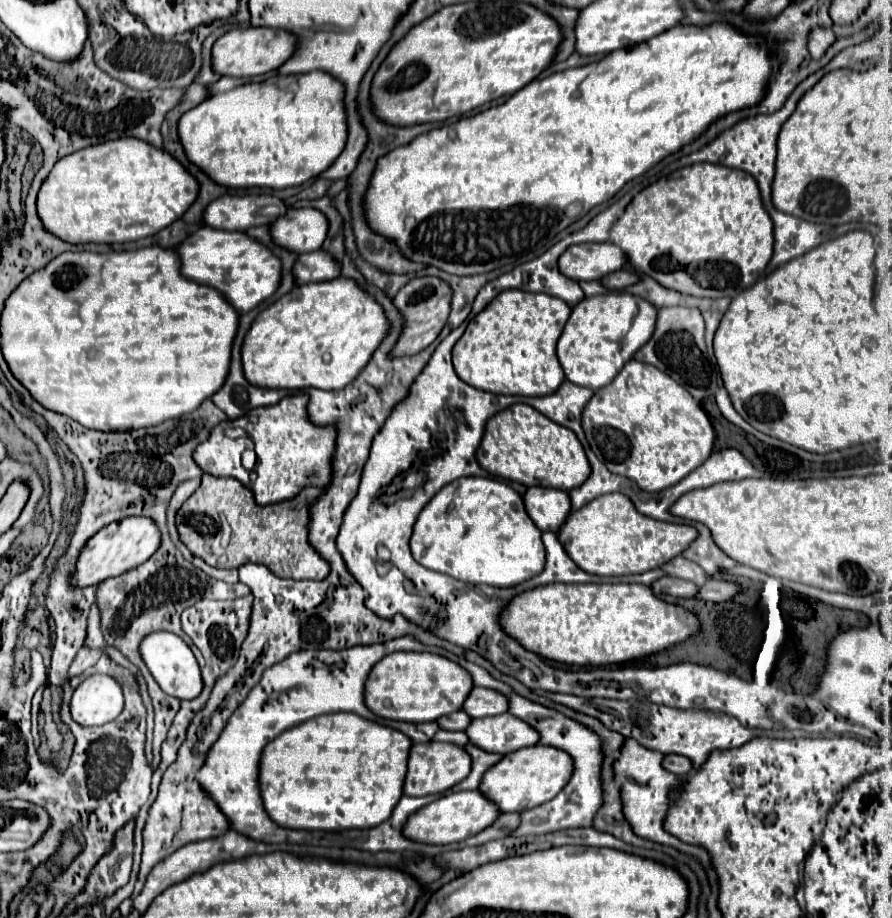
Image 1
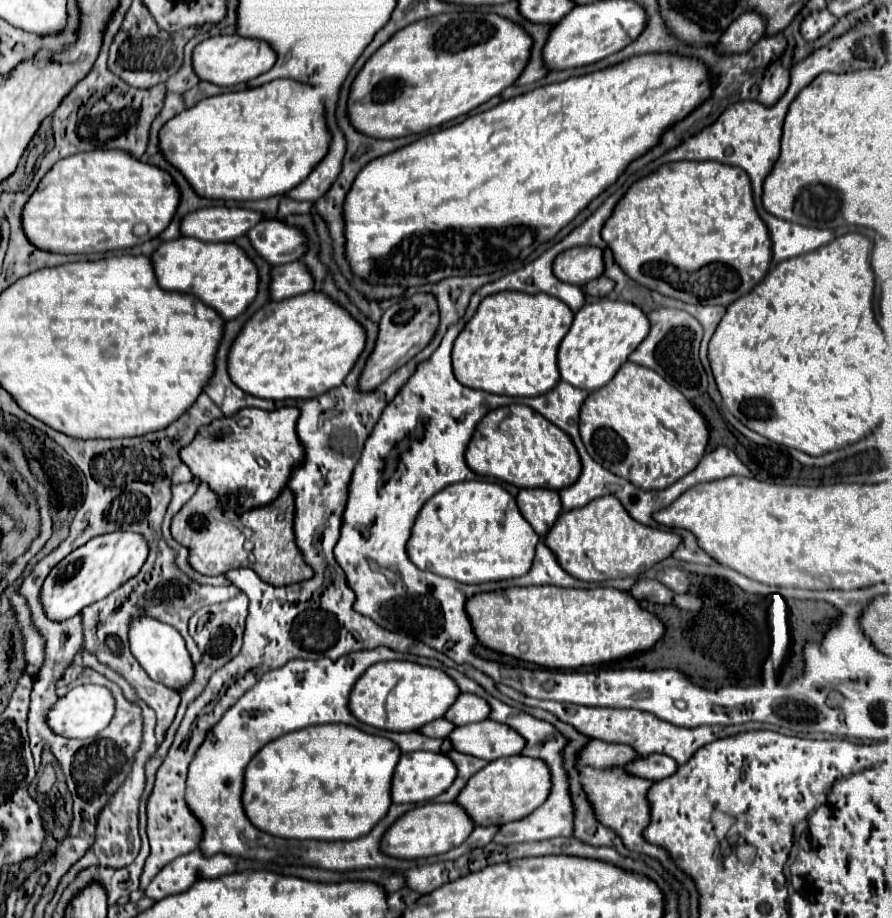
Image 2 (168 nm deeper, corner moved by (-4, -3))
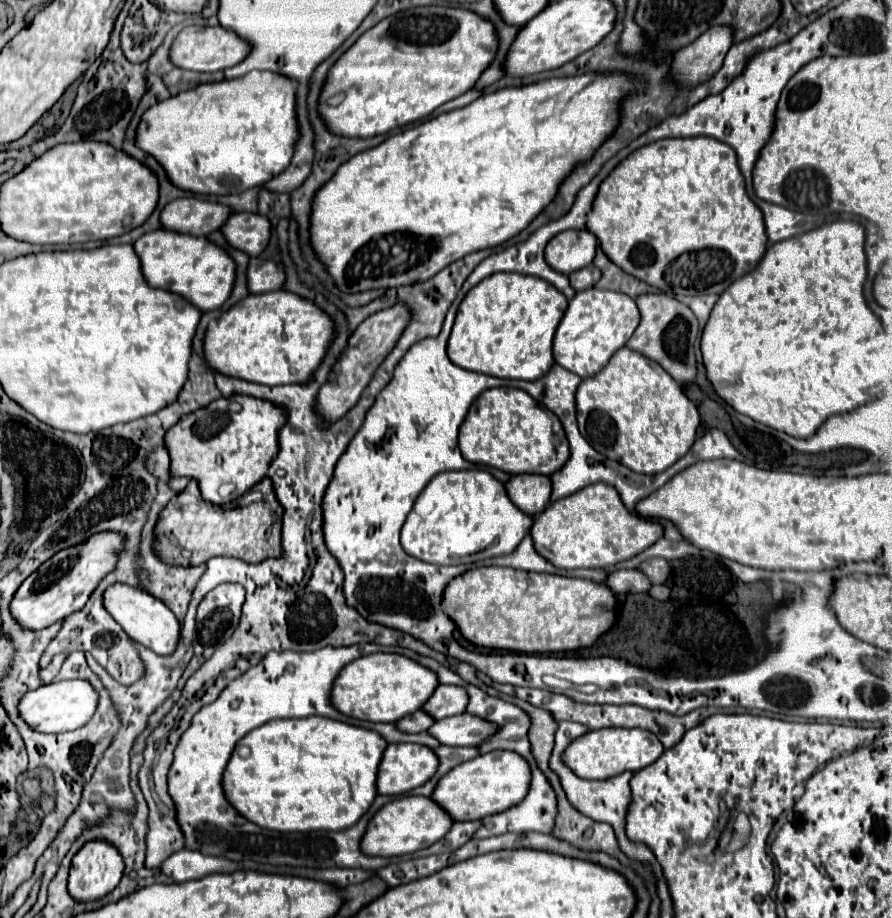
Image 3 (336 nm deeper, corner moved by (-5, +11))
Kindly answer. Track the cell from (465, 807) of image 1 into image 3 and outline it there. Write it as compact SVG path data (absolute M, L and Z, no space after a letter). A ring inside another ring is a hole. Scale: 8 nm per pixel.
M401 796L389 804L385 804L369 822L365 832L365 852L369 856L403 856L413 854L421 848L427 848L439 842L453 826L451 816L427 796Z

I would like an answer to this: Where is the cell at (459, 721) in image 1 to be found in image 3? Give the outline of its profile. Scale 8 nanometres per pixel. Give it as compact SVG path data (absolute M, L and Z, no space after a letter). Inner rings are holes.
M423 710L423 712L415 712L413 716L405 716L405 720L397 722L397 726L403 732L425 732L425 730L429 730L433 726L433 722L435 722L435 718L429 716Z

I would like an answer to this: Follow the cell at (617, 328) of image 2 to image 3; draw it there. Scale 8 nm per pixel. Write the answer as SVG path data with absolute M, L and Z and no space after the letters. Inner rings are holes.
M599 288L581 290L569 302L569 308L555 332L553 340L555 362L581 378L589 378L597 374L601 368L605 368L609 358L627 344L627 340L639 326L639 320L641 320L639 308L631 296Z

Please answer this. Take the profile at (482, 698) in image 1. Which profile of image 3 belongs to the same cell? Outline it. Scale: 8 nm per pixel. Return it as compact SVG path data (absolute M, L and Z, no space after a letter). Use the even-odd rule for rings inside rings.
M439 686L437 692L427 700L425 712L429 712L435 720L455 716L467 710L469 704L469 694L461 686Z

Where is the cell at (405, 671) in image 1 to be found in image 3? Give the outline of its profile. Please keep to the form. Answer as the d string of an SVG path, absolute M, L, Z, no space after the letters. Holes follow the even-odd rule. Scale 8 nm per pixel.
M377 652L361 656L341 670L341 676L337 676L333 686L333 706L351 718L369 722L397 722L403 716L421 710L437 686L437 674L419 662L403 654Z

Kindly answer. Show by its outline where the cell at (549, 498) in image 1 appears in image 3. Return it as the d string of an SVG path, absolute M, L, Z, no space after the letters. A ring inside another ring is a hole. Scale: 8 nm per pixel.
M517 474L505 484L509 498L529 516L537 516L551 502L551 478L541 474Z

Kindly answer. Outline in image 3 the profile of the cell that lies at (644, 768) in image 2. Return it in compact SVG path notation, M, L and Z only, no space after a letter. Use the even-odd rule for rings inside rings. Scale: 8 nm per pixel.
M603 728L603 730L595 730L589 732L577 740L573 740L569 744L569 748L563 754L565 764L581 778L587 780L603 780L603 778L611 778L617 776L625 770L637 772L643 770L645 766L653 764L661 754L665 752L665 748L659 744L657 736L653 736L647 730L625 730L625 728Z

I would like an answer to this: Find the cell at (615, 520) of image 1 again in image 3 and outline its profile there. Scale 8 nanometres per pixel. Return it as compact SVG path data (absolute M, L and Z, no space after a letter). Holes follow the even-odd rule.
M599 482L567 498L555 500L535 518L531 536L539 554L557 568L605 568L629 560L653 546L659 538L663 538L663 526L629 512L617 490Z

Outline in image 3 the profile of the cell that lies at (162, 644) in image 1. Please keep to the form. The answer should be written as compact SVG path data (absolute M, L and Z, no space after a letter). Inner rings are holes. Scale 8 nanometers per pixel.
M113 584L105 592L105 608L107 612L121 624L121 628L133 638L137 644L153 650L159 656L171 656L177 650L177 642L181 638L179 620L169 608L155 596L147 594L145 590L127 586L127 584Z

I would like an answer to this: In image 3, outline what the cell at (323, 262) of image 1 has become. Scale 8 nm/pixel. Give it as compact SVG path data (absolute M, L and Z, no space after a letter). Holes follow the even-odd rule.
M251 258L249 270L247 270L247 280L249 280L249 292L251 294L281 290L285 286L283 264L277 264L273 260Z

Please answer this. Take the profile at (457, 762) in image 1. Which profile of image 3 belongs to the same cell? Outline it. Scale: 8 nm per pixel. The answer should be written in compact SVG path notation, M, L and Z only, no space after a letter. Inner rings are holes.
M389 744L377 774L377 792L387 796L407 794L423 786L439 768L437 754L421 744Z

